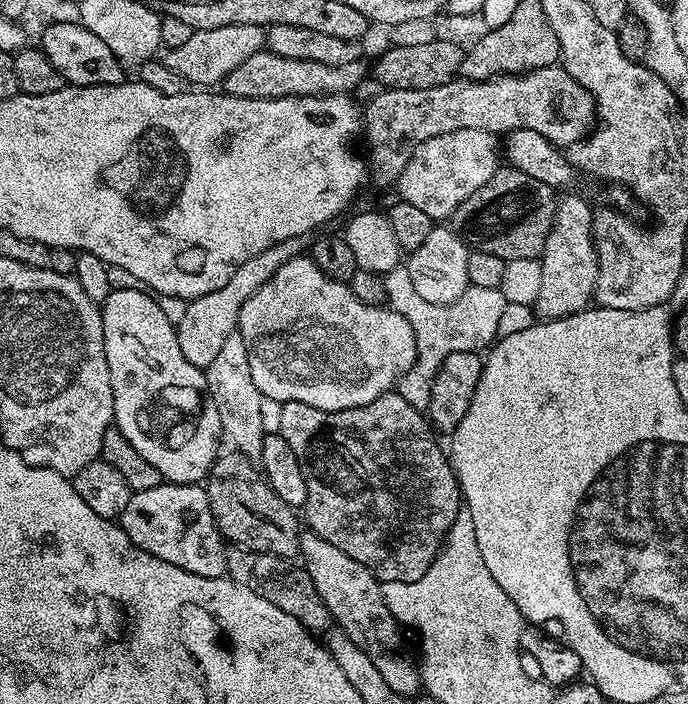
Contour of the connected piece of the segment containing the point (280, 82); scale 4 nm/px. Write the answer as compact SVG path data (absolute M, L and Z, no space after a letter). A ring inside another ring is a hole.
M262 50L246 58L241 65L226 76L222 82L225 95L255 100L296 96L343 96L355 93L355 88L366 76L363 59L346 62L346 66L326 66L325 63L310 62L309 59L282 58L273 52Z

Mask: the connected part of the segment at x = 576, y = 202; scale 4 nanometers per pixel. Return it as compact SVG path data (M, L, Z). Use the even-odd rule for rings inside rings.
M561 195L556 202L554 222L546 238L544 252L538 257L542 266L542 287L534 305L541 321L557 320L575 312L583 312L593 303L600 263L596 257L596 241L592 238L591 208L580 196Z

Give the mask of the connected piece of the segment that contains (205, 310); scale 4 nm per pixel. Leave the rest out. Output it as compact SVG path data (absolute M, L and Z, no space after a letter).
M295 236L284 242L278 242L270 246L270 250L262 250L250 262L242 262L238 270L234 270L232 277L223 284L218 286L218 290L210 290L210 294L202 294L198 298L187 301L186 314L182 314L182 322L174 325L176 330L176 341L182 349L182 356L190 366L198 366L202 369L208 369L210 362L214 362L214 357L222 351L222 345L226 338L230 338L232 332L237 331L240 322L240 311L242 306L246 306L246 298L258 290L273 276L290 258L301 255L305 251L306 244L301 237Z

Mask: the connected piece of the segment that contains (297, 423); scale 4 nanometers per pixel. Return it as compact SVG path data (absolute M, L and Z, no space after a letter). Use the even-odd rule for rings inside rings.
M396 390L374 398L374 402L366 402L366 406L358 406L350 410L327 412L318 410L314 406L306 406L306 402L286 402L279 405L278 411L280 411L278 434L286 438L290 450L294 450L294 458L298 458L298 466L302 466L302 478L306 478L306 502L302 509L302 516L306 524L308 519L307 527L311 532L318 534L318 538L326 538L330 546L338 546L338 550L354 558L354 562L362 562L362 566L366 566L366 570L370 570L381 582L414 582L422 578L422 574L430 570L440 549L444 547L444 541L448 539L448 532L454 524L454 518L458 516L462 507L460 483L456 480L456 471L452 469L449 453L445 449L444 452L440 449L440 444L436 441L437 433L427 415L410 406Z

